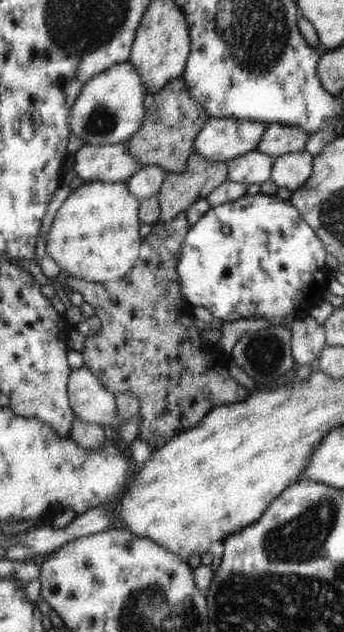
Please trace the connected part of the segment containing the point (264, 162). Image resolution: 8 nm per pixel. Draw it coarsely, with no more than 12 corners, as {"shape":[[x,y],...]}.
{"shape":[[257,150],[229,159],[228,180],[269,180],[274,157]]}

